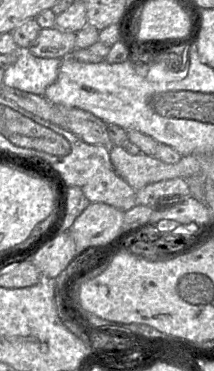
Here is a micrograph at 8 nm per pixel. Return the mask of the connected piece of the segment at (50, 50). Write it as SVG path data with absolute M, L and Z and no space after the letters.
M57 27L40 30L28 50L37 57L63 58L75 50L76 33L65 32Z

